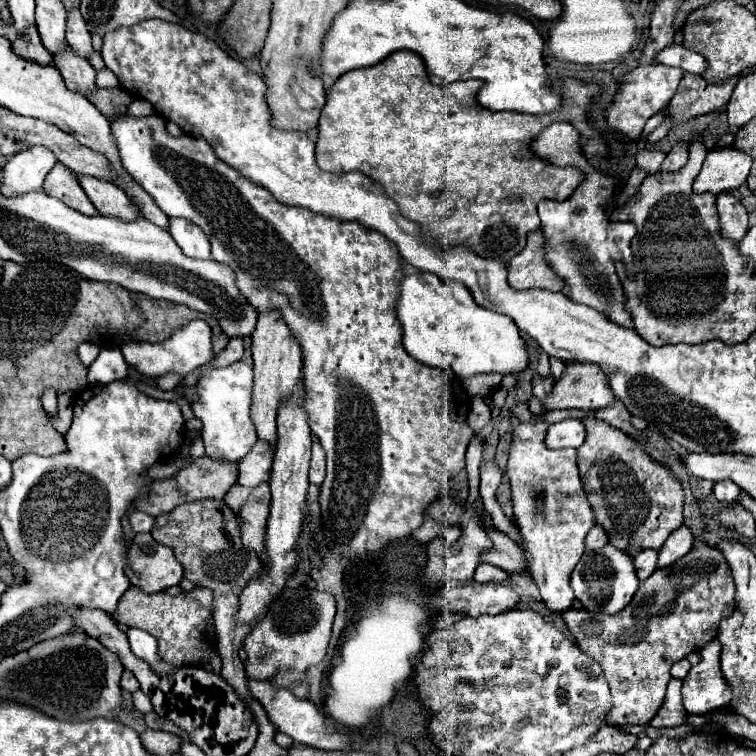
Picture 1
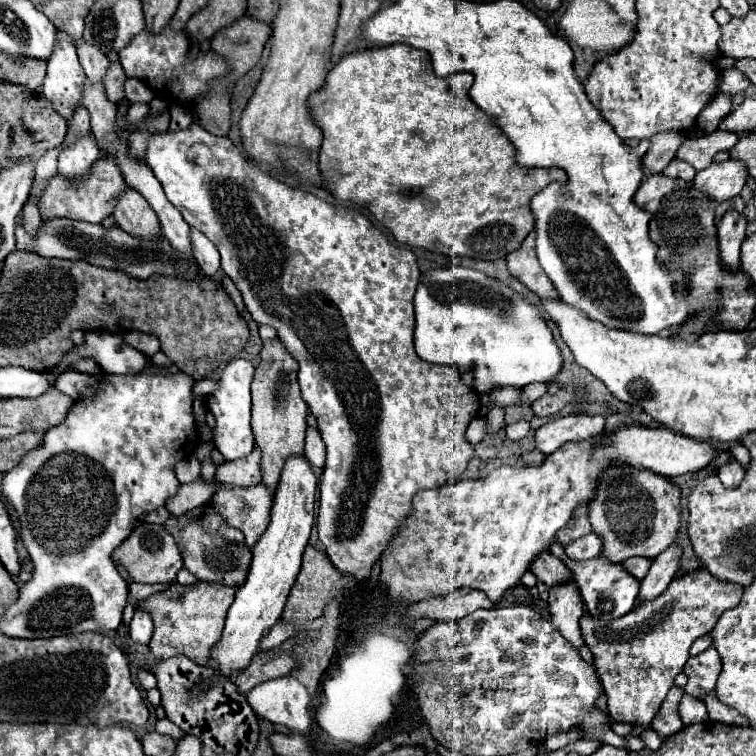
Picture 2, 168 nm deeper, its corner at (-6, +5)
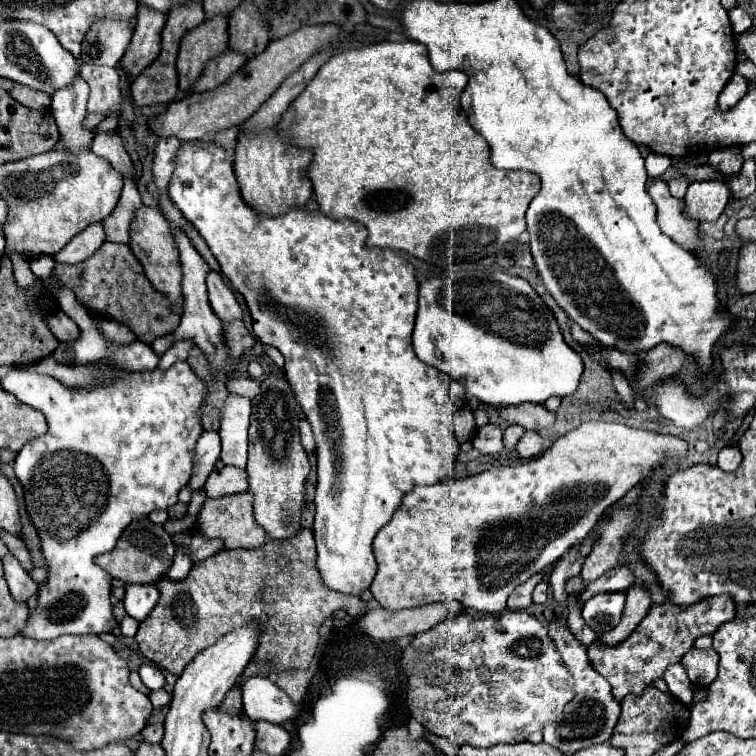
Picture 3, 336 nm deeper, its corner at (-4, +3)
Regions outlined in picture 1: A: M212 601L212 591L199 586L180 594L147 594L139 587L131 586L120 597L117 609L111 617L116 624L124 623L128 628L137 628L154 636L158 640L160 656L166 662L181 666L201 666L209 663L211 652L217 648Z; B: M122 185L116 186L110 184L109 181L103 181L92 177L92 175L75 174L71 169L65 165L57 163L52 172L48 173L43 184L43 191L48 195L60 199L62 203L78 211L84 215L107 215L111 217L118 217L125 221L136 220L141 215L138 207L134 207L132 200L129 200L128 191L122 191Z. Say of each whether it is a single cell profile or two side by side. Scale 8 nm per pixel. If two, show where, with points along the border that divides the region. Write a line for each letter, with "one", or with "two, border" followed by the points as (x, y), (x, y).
A: one
B: two, border (77, 174), (79, 186), (99, 213)

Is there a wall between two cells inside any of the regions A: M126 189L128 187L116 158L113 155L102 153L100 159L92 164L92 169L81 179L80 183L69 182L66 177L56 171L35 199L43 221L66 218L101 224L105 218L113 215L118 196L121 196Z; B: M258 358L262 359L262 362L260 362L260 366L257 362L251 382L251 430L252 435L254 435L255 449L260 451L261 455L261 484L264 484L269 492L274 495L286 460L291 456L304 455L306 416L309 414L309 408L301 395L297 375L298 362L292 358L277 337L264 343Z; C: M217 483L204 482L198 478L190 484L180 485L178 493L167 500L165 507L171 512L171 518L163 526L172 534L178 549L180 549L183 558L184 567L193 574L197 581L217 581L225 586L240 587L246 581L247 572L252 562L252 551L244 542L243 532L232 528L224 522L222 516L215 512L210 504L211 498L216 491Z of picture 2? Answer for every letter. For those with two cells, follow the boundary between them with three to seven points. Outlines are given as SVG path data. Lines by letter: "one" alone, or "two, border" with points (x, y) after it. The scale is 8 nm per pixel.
A: one
B: one
C: two, border (209, 503), (176, 516), (171, 515)

